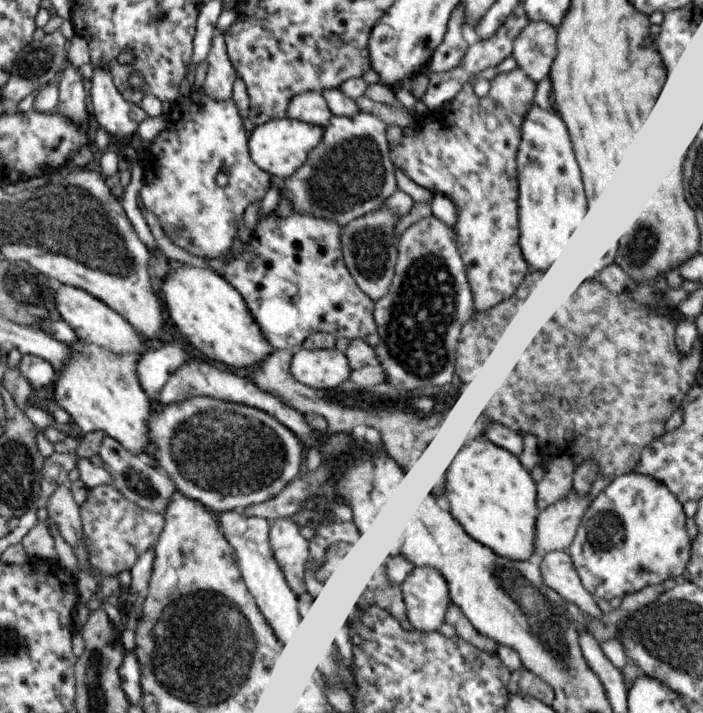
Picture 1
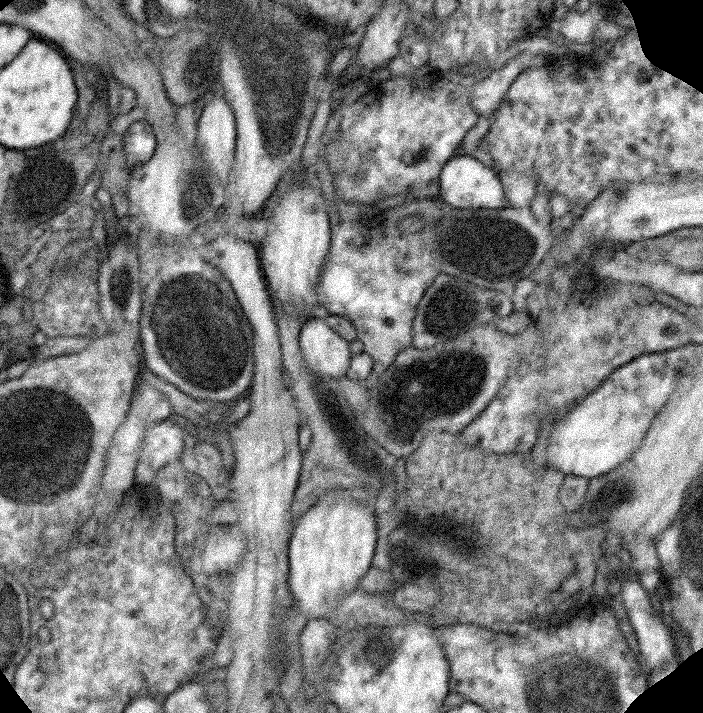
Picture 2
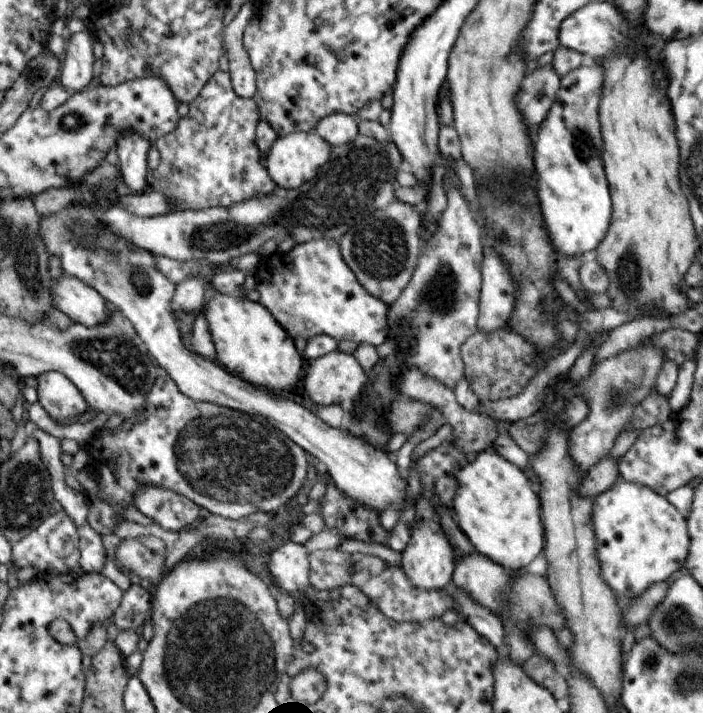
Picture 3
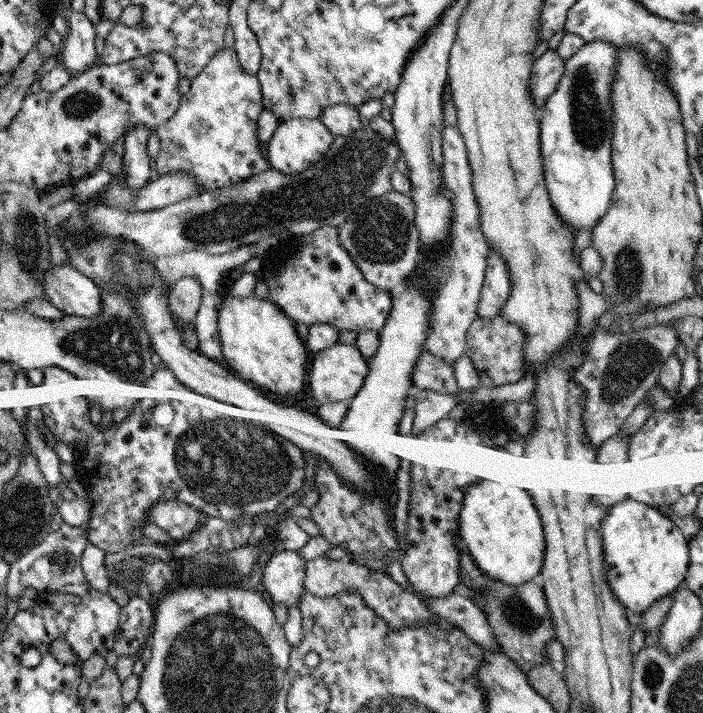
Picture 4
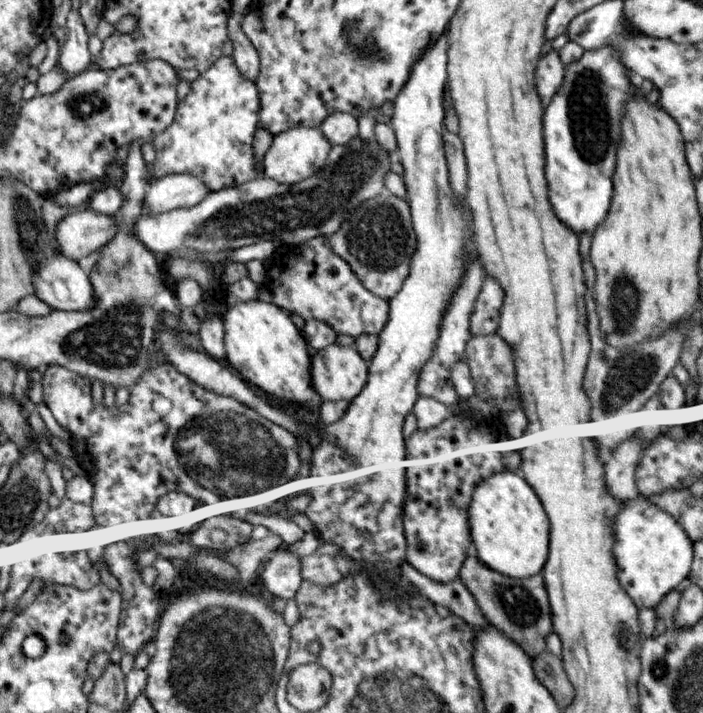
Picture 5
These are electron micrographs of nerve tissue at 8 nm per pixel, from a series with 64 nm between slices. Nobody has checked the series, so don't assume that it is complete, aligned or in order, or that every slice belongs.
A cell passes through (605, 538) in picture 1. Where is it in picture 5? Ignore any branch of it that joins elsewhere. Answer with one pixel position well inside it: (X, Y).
(653, 555)

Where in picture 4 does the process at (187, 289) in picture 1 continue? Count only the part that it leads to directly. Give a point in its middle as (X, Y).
(260, 345)

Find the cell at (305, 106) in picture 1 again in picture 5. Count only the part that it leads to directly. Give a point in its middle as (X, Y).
(341, 129)

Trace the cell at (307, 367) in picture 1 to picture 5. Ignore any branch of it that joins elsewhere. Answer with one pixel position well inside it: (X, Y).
(339, 373)

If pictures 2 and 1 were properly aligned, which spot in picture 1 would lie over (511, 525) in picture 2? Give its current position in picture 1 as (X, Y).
(598, 351)

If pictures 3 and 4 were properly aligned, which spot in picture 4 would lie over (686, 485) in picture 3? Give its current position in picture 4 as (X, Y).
(685, 499)

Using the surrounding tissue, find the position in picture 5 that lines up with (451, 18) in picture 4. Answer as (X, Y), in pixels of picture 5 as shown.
(450, 15)

